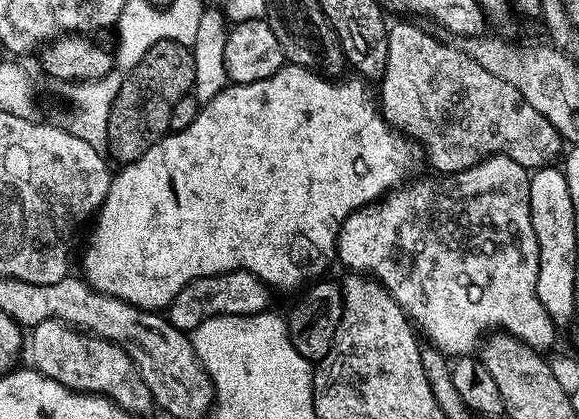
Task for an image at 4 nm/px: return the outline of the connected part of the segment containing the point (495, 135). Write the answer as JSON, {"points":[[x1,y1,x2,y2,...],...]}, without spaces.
{"points":[[400,21,397,25,394,23,388,25,388,43,386,56,386,67,384,76,378,81,380,93,378,92,378,105,382,110,385,118,405,137,416,142,417,146,422,150,423,156,433,165,437,174,457,173,463,169,477,165,479,161,485,161,491,157,493,153,501,153,510,159,514,159,514,163,518,163,523,169,535,171,538,169,547,169,553,164,552,161,556,156,559,158,560,145,562,146,562,138,557,129,550,124,546,118,538,111,534,111,534,107,530,107,530,103,526,103,526,99,519,93,513,85,506,83,506,79,498,79,498,75,494,75,490,71,486,71,486,67,482,67,482,63,474,63,474,59,470,59,470,55,466,55,455,44,447,45,444,41,439,41,436,37,431,37,424,29,419,29,416,25,411,25,408,21]]}

